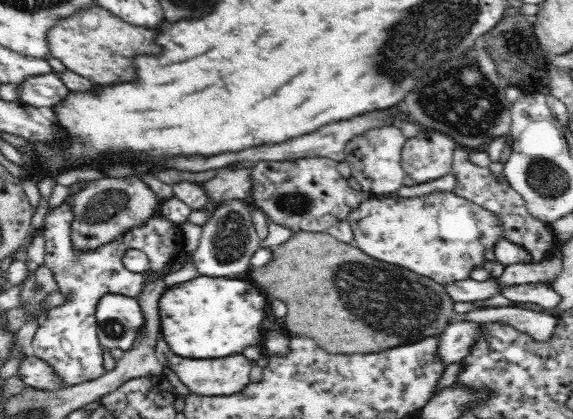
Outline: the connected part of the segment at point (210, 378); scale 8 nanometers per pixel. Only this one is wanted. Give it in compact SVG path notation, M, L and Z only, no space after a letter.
M241 353L221 357L221 359L199 359L191 361L178 355L167 355L166 367L171 369L179 378L179 381L187 387L189 393L200 396L230 396L239 393L244 387L247 387L249 373L251 373L251 360L243 357Z

